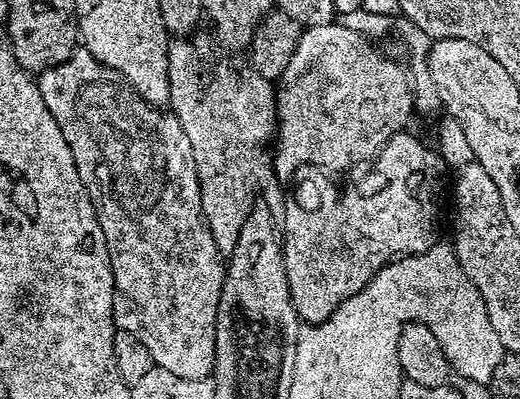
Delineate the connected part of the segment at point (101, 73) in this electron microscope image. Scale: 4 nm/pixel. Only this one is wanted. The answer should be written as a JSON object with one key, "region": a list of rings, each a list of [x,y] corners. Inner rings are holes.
{"region":[[[84,47],[75,49],[73,55],[64,63],[37,74],[36,80],[48,111],[52,111],[52,119],[56,119],[60,131],[64,131],[64,139],[72,151],[72,159],[76,163],[80,179],[94,204],[94,214],[98,216],[100,231],[104,231],[114,276],[112,311],[115,330],[123,329],[128,331],[128,335],[136,335],[136,339],[140,339],[140,343],[148,347],[148,355],[152,355],[157,368],[172,371],[172,375],[180,375],[180,379],[207,380],[214,372],[216,311],[226,279],[226,265],[223,254],[218,252],[216,239],[212,239],[212,231],[206,226],[206,217],[202,213],[200,199],[200,179],[196,171],[196,155],[192,155],[192,143],[188,143],[188,134],[184,131],[184,127],[180,127],[180,119],[165,108],[148,104],[115,69],[100,63],[100,59],[93,57]]]}

